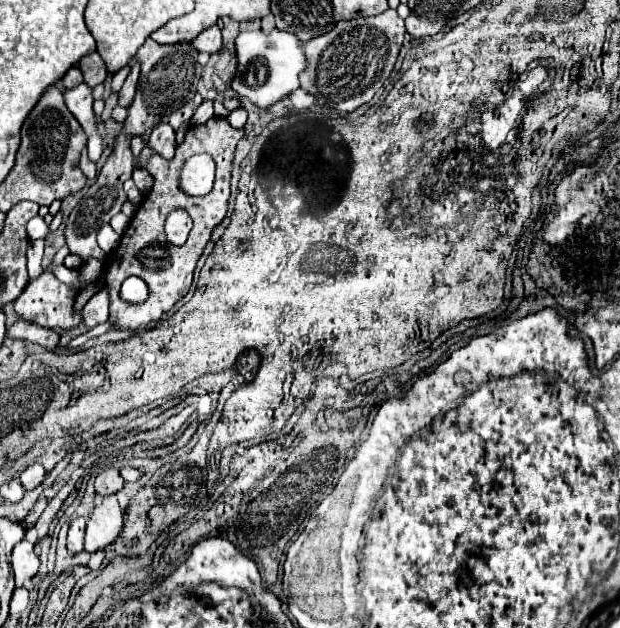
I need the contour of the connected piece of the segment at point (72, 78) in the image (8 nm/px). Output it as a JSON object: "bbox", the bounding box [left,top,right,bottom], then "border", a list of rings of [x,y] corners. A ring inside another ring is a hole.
{"bbox":[63,68,83,90],"border":[[[71,68],[65,76],[63,76],[63,88],[65,90],[69,90],[69,88],[75,88],[77,84],[81,84],[83,82],[83,76],[81,76],[81,70],[79,68]]]}

